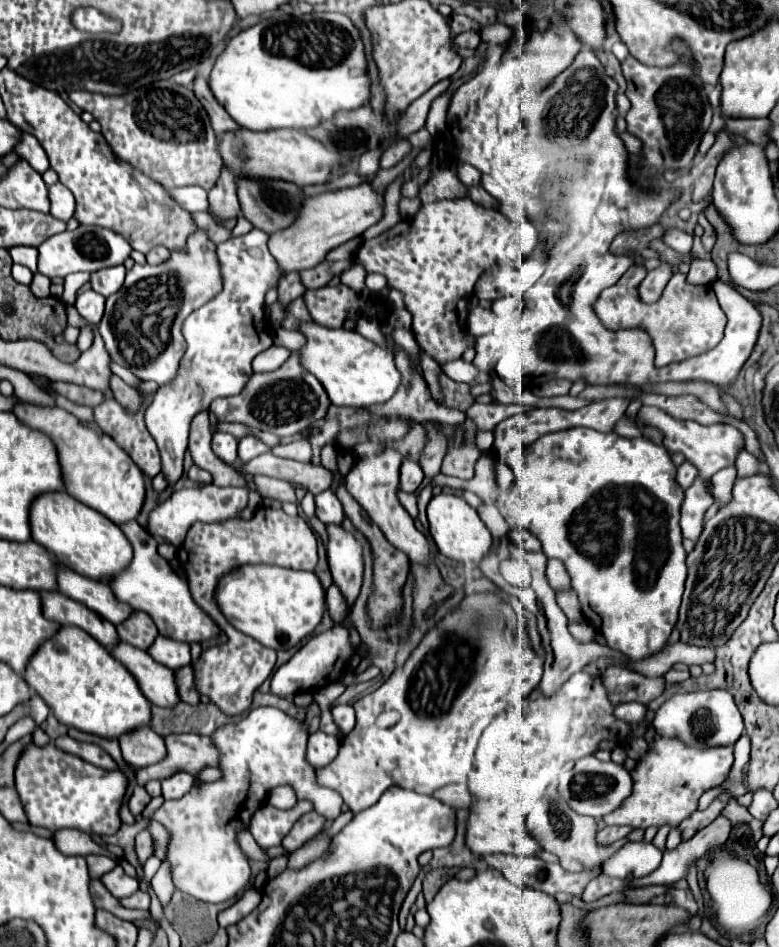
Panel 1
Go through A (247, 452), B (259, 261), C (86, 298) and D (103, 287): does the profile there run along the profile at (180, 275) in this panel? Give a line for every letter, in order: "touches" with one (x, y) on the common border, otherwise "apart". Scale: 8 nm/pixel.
A: apart
B: touches (193, 311)
C: touches (103, 311)
D: touches (119, 287)

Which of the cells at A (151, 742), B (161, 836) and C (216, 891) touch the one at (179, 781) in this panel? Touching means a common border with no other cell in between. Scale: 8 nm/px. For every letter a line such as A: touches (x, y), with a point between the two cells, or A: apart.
A: apart
B: apart
C: touches (179, 797)

